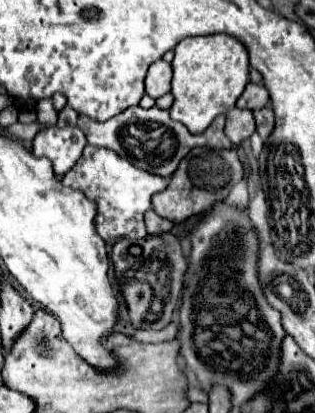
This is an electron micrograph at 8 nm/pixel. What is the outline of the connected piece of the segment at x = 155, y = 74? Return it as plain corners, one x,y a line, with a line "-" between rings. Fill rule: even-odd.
157,60
149,66
145,78
145,92
151,98
159,98
171,90
171,66
165,60

